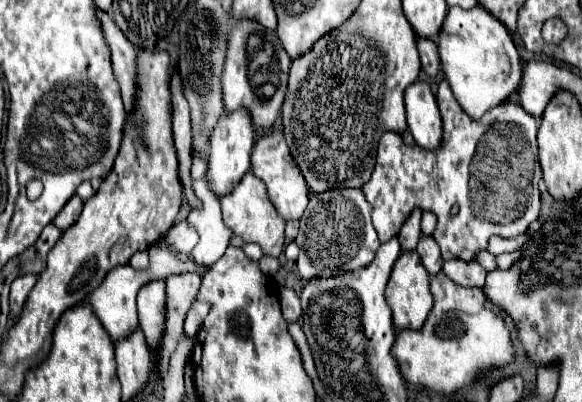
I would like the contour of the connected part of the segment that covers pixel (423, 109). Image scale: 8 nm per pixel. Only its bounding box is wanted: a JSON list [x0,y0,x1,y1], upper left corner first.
[406,81,442,151]

